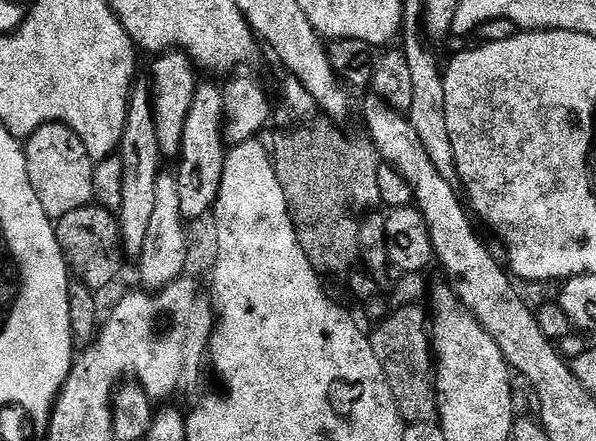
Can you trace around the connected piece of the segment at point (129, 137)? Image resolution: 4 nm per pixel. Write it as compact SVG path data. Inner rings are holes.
M137 87L129 99L129 112L125 115L125 128L121 131L121 194L119 204L119 226L121 245L126 256L140 256L143 241L147 237L147 221L153 212L153 201L157 191L157 126L153 121L155 106L151 95Z

